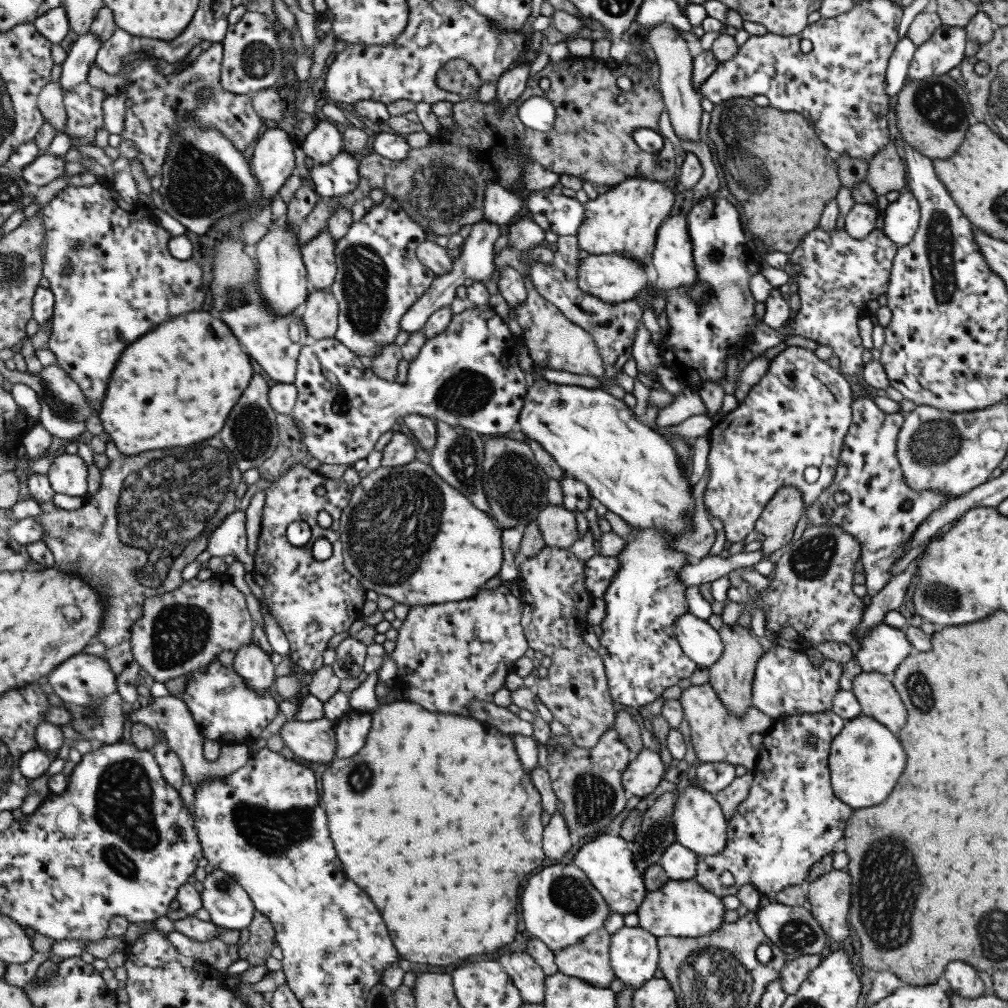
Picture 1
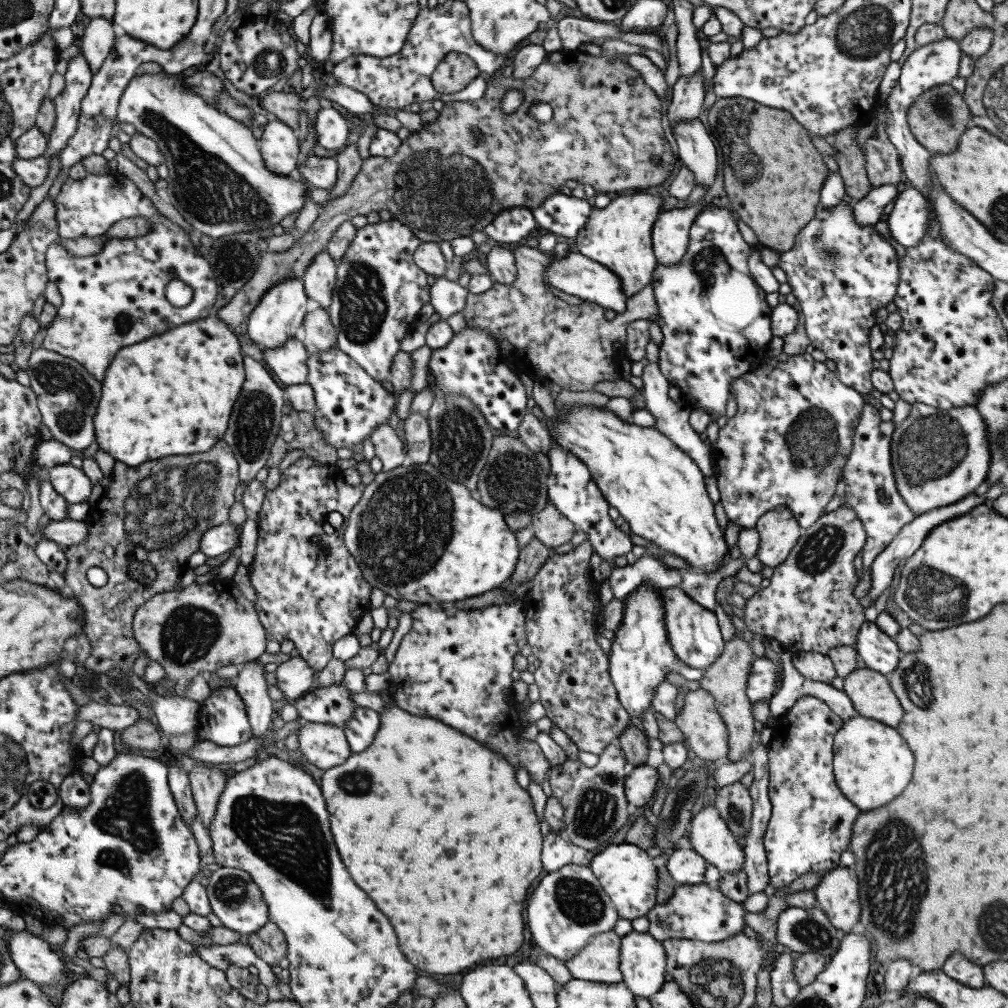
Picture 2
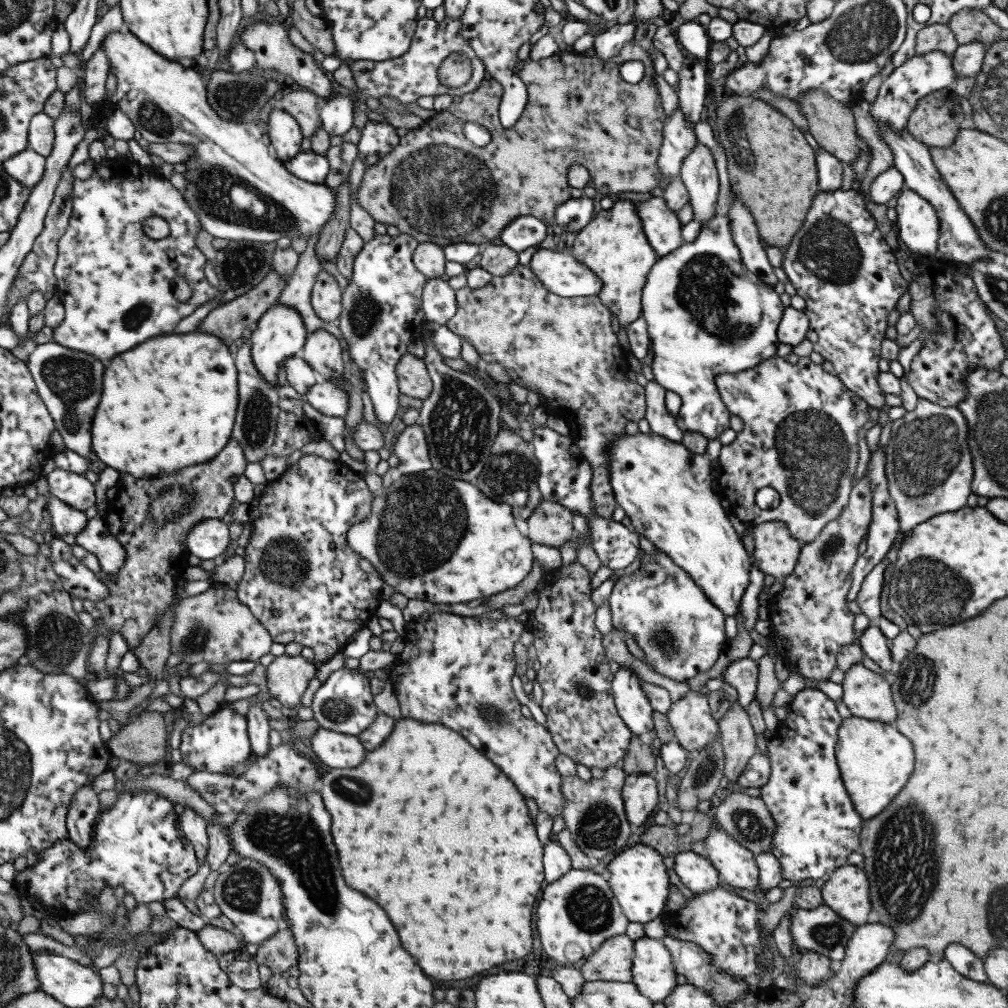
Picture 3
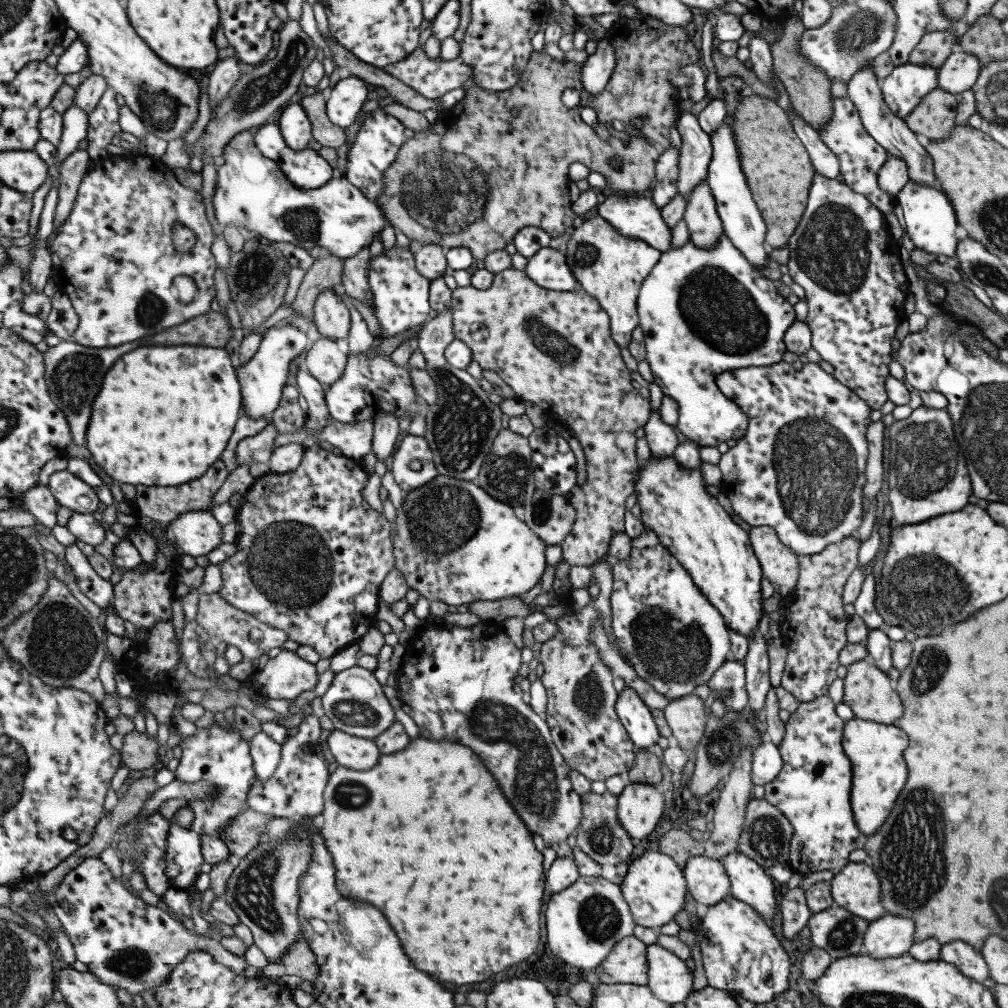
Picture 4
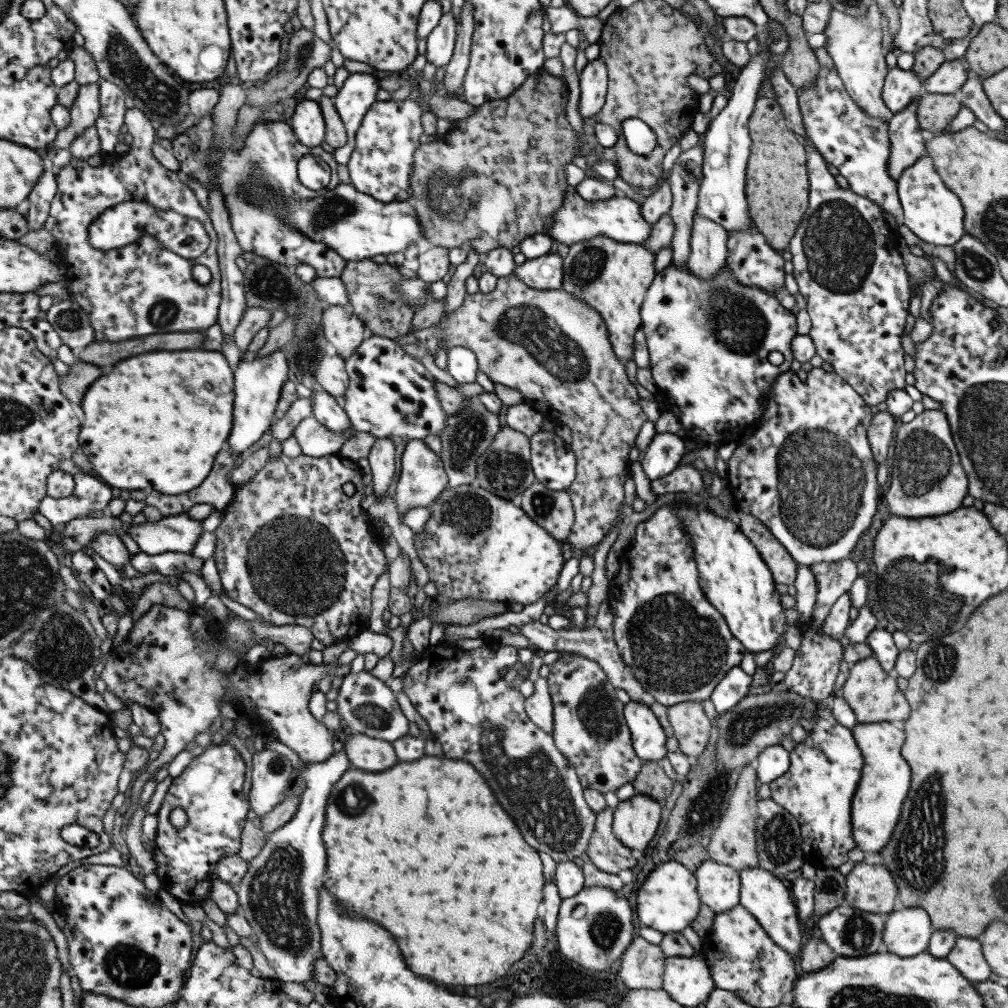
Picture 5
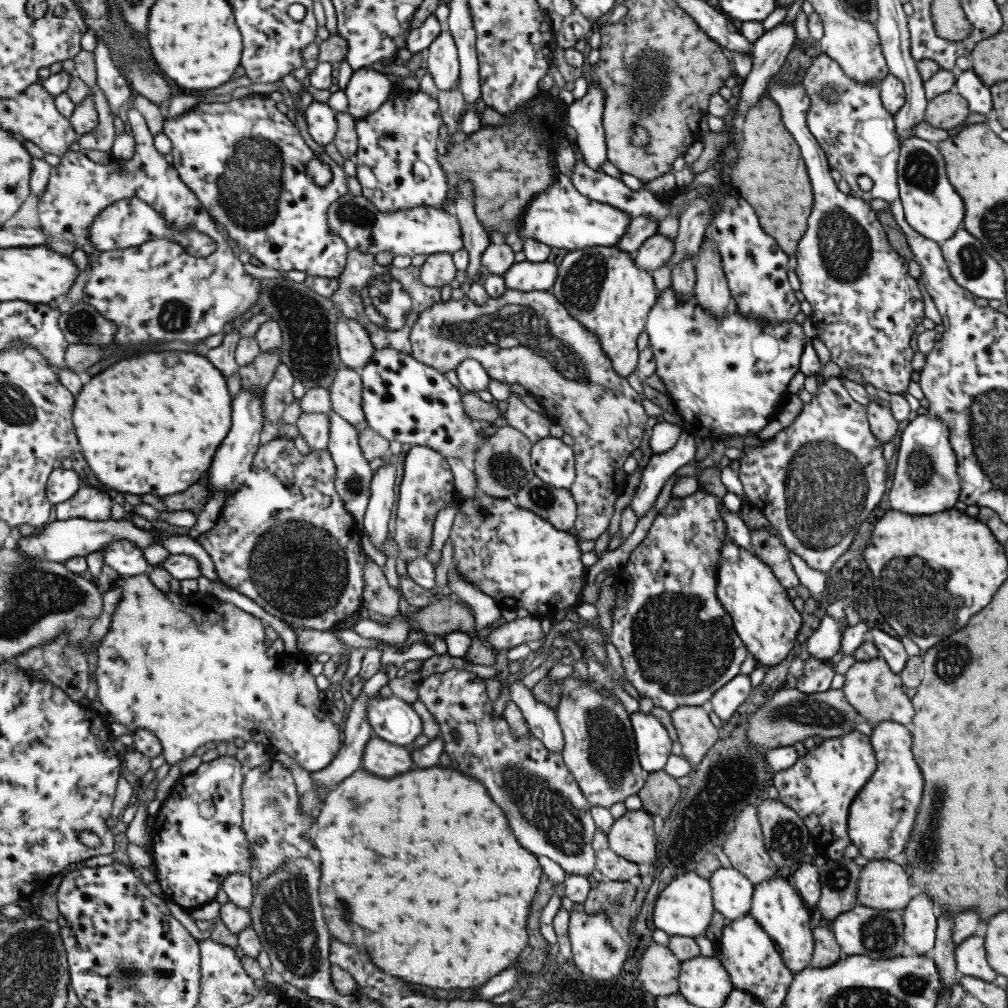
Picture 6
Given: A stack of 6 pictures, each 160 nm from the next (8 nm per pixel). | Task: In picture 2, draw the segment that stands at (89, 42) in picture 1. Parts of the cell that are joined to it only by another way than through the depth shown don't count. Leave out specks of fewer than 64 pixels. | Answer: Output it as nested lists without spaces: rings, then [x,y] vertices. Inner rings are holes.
[[[82,51],[67,61],[67,68],[63,75],[65,87],[62,93],[52,101],[55,121],[51,139],[48,140],[47,153],[44,155],[48,161],[51,161],[51,156],[55,155],[59,160],[59,152],[65,148],[67,140],[73,136],[74,128],[77,127],[77,120],[79,120],[80,101],[90,86],[91,77],[91,69]]]

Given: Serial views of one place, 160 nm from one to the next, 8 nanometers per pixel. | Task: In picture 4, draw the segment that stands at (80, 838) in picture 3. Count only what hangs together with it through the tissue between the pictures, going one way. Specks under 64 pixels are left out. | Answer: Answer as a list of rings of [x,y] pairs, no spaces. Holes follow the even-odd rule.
[[[85,857],[73,870],[70,870],[52,894],[50,906],[63,927],[63,932],[70,940],[74,957],[79,962],[88,965],[91,971],[103,984],[113,988],[124,988],[130,995],[138,994],[143,990],[158,987],[159,983],[166,981],[171,969],[184,959],[184,956],[192,950],[202,950],[211,955],[215,961],[226,966],[231,972],[246,978],[262,978],[260,970],[245,963],[242,956],[234,955],[226,951],[217,941],[217,938],[209,939],[195,935],[182,923],[177,923],[165,910],[155,905],[145,905],[139,898],[139,894],[125,888],[121,881],[107,871],[107,864],[99,857]]]

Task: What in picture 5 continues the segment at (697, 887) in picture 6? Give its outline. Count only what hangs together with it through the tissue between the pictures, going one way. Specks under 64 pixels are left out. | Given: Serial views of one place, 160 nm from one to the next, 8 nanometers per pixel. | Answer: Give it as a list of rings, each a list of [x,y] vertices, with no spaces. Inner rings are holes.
[[[673,859],[654,866],[632,893],[635,894],[635,910],[640,924],[662,933],[679,933],[682,928],[690,927],[690,920],[695,918],[701,904],[694,873]]]

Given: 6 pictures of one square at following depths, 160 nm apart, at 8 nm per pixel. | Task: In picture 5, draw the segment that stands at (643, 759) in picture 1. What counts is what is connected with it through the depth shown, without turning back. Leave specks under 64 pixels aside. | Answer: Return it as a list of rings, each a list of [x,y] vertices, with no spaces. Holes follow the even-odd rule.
[[[635,793],[629,800],[619,801],[612,811],[613,836],[629,850],[643,852],[645,846],[657,832],[661,804],[648,796]]]

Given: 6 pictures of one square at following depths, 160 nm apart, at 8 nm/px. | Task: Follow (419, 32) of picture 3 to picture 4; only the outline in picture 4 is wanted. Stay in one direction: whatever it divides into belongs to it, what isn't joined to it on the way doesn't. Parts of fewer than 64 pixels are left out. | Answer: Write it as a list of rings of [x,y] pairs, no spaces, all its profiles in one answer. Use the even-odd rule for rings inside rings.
[[[415,47],[415,50],[403,60],[388,64],[381,69],[427,99],[439,99],[445,92],[456,88],[464,89],[471,79],[470,66],[463,62],[460,54],[449,61],[440,60],[439,55],[431,60],[420,47]]]

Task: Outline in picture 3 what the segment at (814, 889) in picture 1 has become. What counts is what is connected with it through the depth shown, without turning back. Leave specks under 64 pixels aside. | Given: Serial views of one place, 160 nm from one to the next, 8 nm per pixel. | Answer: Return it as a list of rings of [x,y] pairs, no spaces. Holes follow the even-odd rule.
[[[861,866],[837,867],[825,878],[820,895],[823,905],[855,927],[871,920],[867,877]]]

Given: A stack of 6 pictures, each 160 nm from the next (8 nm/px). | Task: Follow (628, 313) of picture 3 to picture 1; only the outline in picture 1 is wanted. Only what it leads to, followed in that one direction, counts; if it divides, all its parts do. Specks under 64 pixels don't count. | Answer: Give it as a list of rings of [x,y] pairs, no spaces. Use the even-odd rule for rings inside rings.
[[[629,177],[594,199],[582,198],[583,222],[575,234],[582,254],[629,255],[645,267],[651,260],[657,229],[671,213],[673,197],[673,191],[661,181]]]

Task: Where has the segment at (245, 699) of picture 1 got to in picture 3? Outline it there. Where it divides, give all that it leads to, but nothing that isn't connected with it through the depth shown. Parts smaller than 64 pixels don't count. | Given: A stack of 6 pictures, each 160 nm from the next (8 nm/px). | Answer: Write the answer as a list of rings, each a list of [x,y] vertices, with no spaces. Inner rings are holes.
[[[223,703],[217,712],[212,712],[200,724],[187,726],[179,733],[181,762],[196,768],[197,771],[221,773],[231,776],[242,775],[246,771],[250,744],[246,731],[246,718]]]

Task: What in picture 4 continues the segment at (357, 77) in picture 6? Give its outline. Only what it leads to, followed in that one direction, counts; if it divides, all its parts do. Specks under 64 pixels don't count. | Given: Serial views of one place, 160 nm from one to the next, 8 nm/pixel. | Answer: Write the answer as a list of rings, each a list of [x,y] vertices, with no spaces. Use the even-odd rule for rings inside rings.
[[[344,74],[331,88],[331,94],[325,101],[327,119],[339,128],[347,128],[355,122],[361,108],[372,96],[371,87],[361,81],[361,78]]]

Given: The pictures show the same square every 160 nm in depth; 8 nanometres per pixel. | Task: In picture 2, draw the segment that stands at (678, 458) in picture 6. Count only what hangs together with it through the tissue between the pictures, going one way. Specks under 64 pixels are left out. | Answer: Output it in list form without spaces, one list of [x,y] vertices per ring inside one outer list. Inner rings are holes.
[[[646,361],[643,364],[641,376],[642,386],[641,394],[644,398],[644,409],[650,412],[656,420],[653,428],[657,429],[663,436],[666,436],[671,442],[674,442],[683,452],[686,452],[698,465],[699,470],[704,476],[713,476],[709,463],[710,443],[702,440],[700,436],[691,428],[688,416],[692,411],[689,406],[682,402],[673,402],[667,394],[668,380],[661,374],[656,362]]]

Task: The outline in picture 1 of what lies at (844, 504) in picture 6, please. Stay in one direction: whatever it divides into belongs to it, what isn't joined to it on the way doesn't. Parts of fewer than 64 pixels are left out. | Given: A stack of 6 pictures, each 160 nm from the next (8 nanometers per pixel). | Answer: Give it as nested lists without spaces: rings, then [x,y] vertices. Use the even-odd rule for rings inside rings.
[[[790,345],[769,361],[766,372],[750,387],[743,401],[713,424],[707,435],[706,467],[710,475],[703,495],[704,510],[706,508],[708,518],[721,520],[725,540],[742,542],[754,531],[755,521],[779,487],[797,487],[802,492],[804,508],[827,488],[835,474],[843,437],[851,424],[852,400],[847,380],[839,370],[816,358],[813,351]],[[807,466],[815,466],[819,471],[813,483],[803,479],[803,470]]]

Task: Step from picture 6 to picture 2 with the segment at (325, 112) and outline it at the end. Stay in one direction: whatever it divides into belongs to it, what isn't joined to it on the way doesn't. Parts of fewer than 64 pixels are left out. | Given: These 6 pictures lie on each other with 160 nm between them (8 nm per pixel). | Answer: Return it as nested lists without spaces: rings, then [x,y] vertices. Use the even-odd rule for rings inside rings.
[[[270,118],[258,140],[259,153],[269,172],[293,175],[300,160],[296,130]]]

